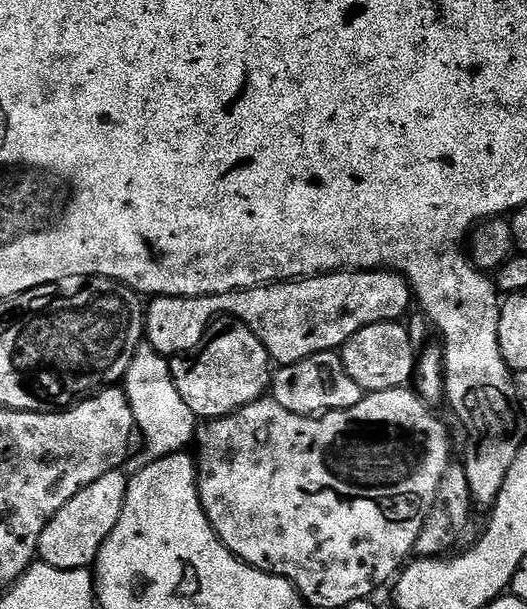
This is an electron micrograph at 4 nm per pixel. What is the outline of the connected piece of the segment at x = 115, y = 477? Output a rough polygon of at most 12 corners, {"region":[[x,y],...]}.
{"region":[[105,472],[41,532],[38,557],[95,565],[121,520],[129,478]]}

